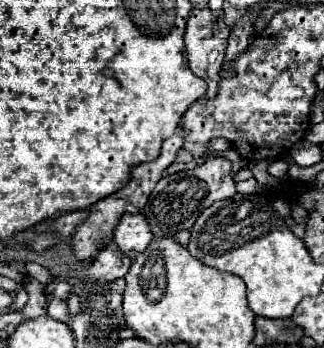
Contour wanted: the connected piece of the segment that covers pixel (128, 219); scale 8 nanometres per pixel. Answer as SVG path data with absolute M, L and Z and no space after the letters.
M125 215L121 217L117 229L115 229L115 243L127 257L135 257L143 253L149 243L153 241L153 233L147 227L147 221L143 215Z

